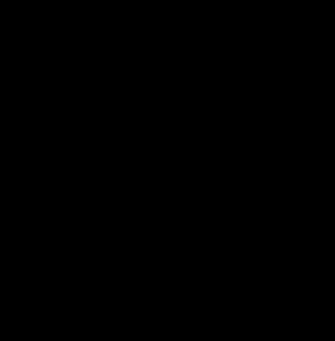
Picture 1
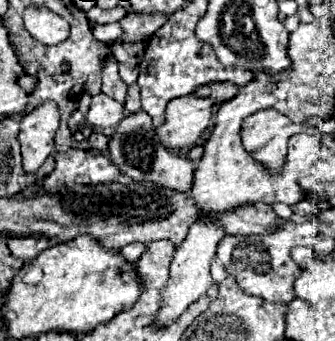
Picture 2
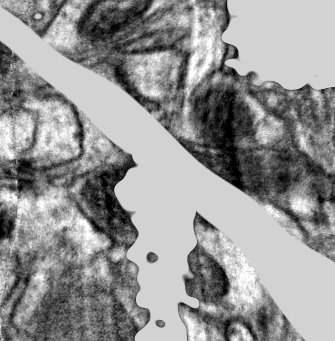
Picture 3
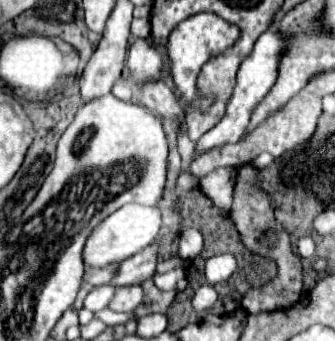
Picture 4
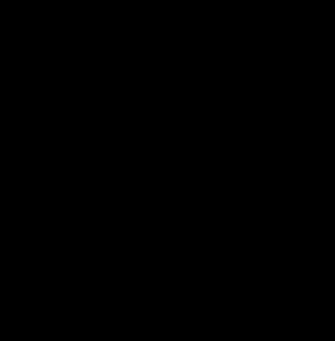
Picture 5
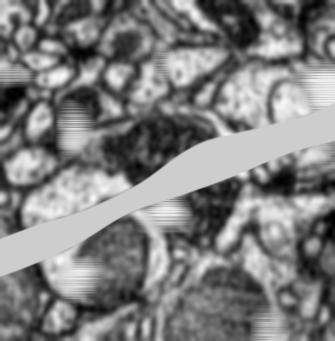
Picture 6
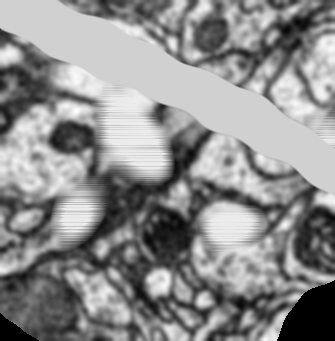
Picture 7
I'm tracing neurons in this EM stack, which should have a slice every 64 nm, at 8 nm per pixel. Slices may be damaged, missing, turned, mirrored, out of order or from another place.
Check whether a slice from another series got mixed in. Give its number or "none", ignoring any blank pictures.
4

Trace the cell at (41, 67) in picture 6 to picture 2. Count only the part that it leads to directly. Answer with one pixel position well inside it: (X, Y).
(104, 113)

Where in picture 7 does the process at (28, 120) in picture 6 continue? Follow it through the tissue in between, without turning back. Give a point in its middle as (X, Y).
(129, 255)

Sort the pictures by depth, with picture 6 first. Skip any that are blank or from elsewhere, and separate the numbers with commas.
6, 3, 7, 2

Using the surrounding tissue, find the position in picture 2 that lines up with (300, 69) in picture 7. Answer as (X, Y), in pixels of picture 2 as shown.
(294, 171)

